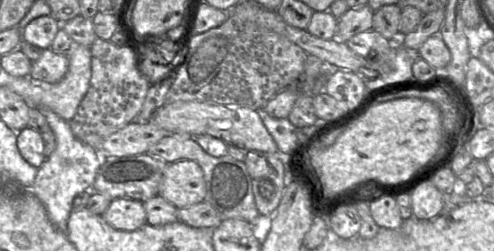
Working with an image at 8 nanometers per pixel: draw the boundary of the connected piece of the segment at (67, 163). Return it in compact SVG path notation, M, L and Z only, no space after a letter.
M48 108L37 109L44 115L54 132L56 148L38 169L30 190L43 203L52 223L65 232L69 216L73 211L74 198L79 193L92 189L102 159L98 151L75 137L68 121Z

